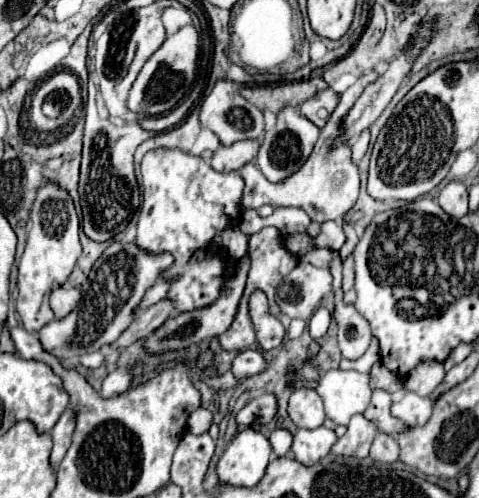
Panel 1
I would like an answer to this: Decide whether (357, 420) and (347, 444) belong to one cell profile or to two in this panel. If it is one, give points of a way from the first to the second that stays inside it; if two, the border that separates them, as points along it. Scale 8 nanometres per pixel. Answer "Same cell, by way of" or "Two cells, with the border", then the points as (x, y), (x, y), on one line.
Same cell, by way of (354, 434)

